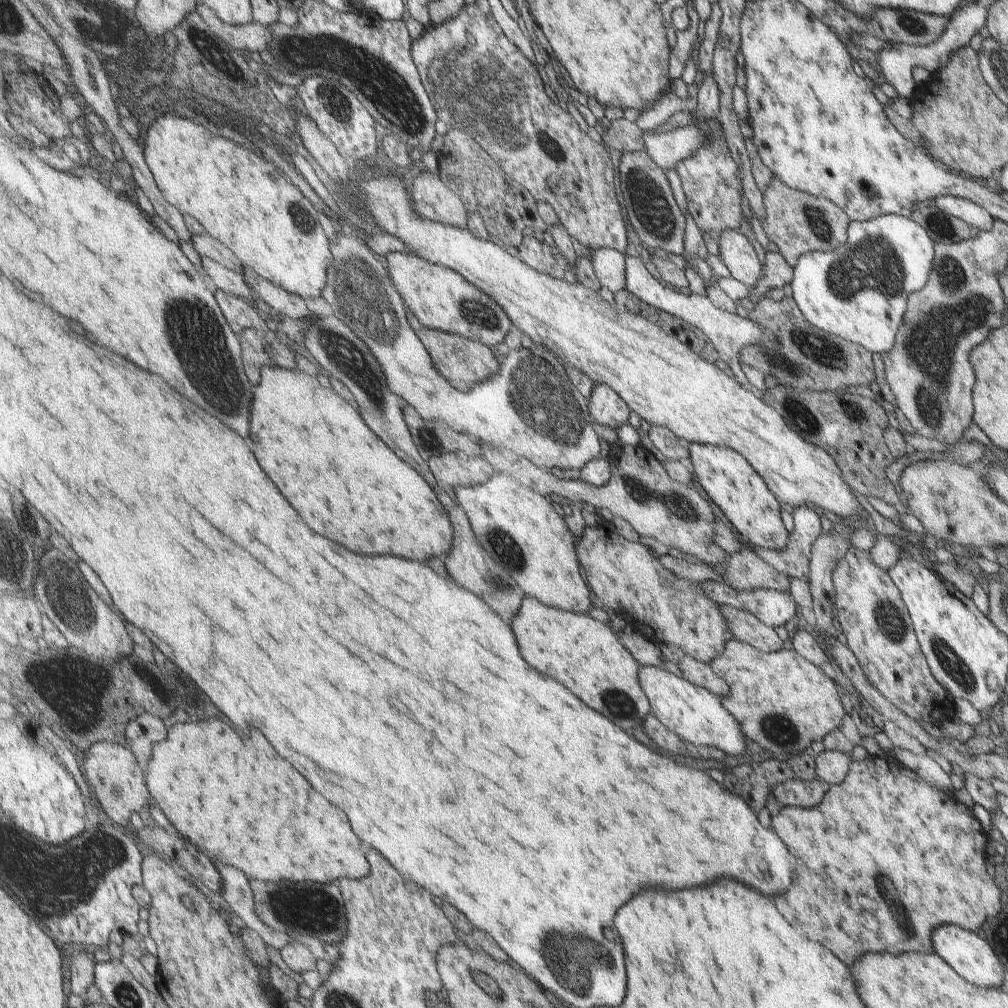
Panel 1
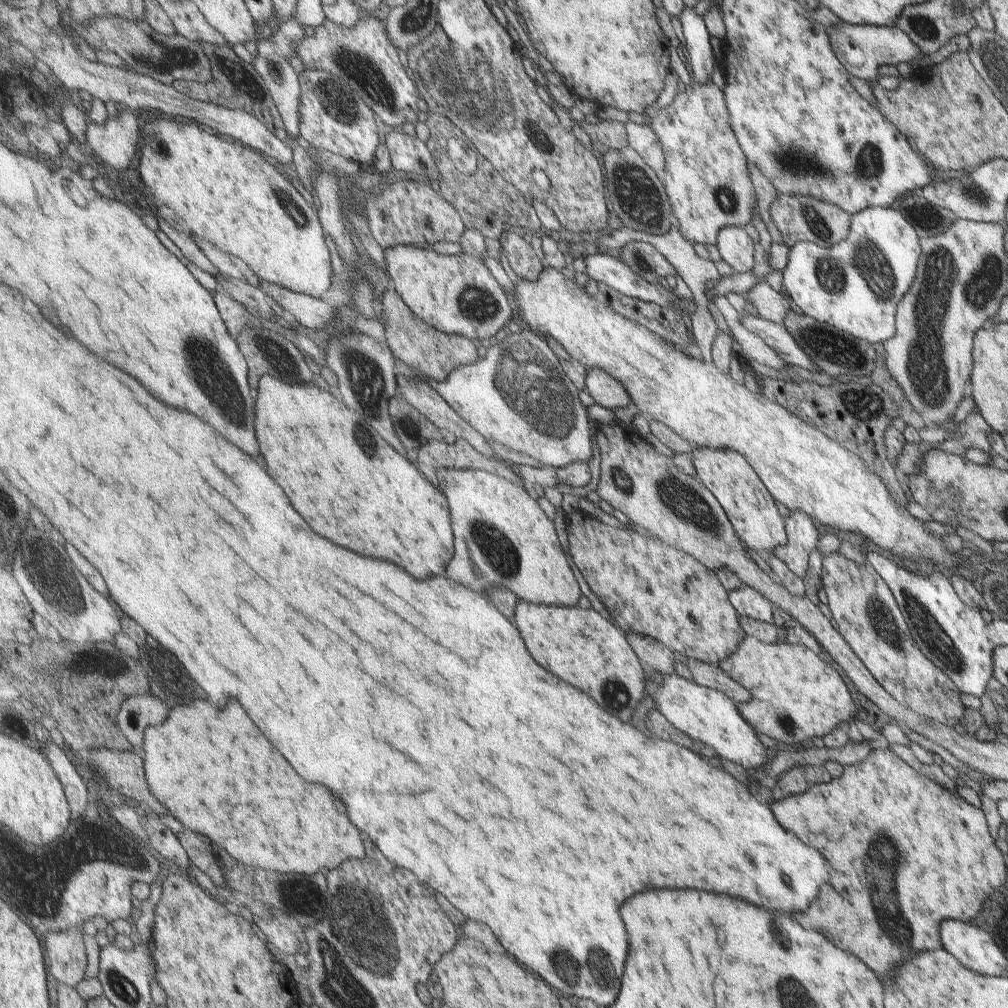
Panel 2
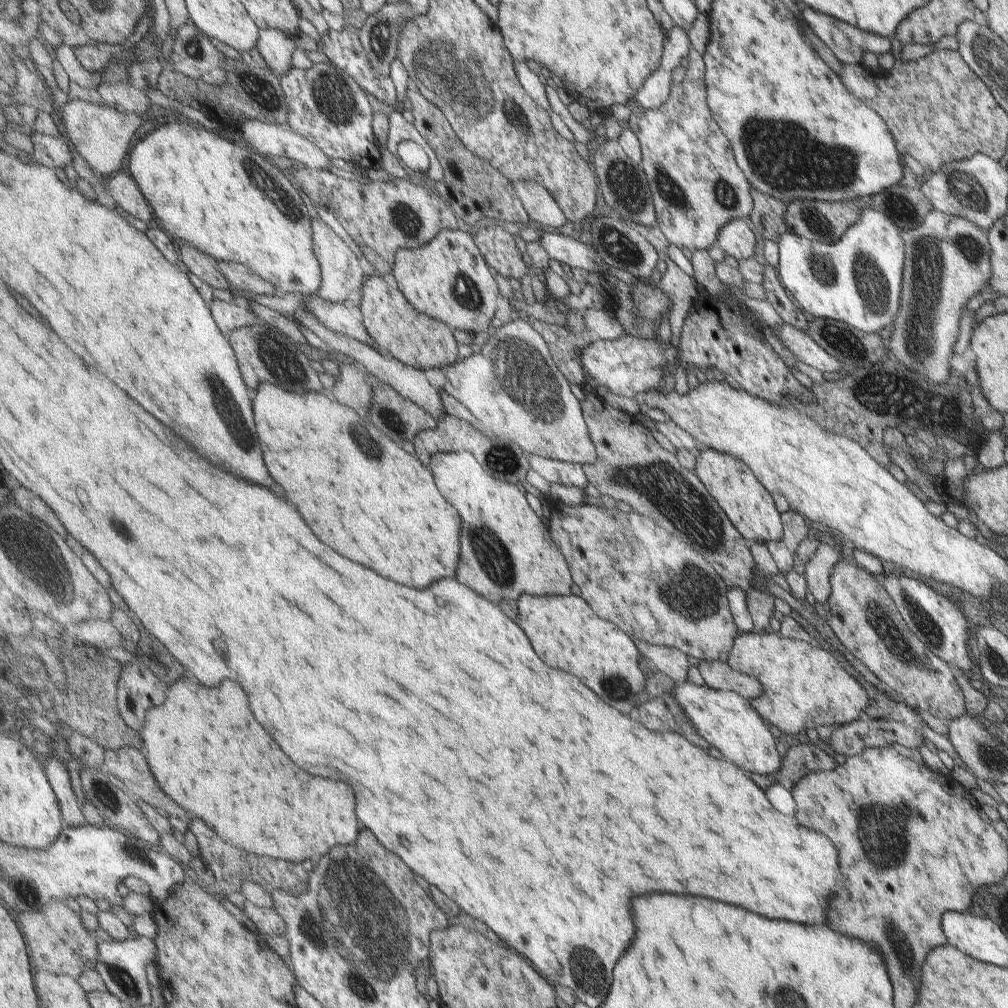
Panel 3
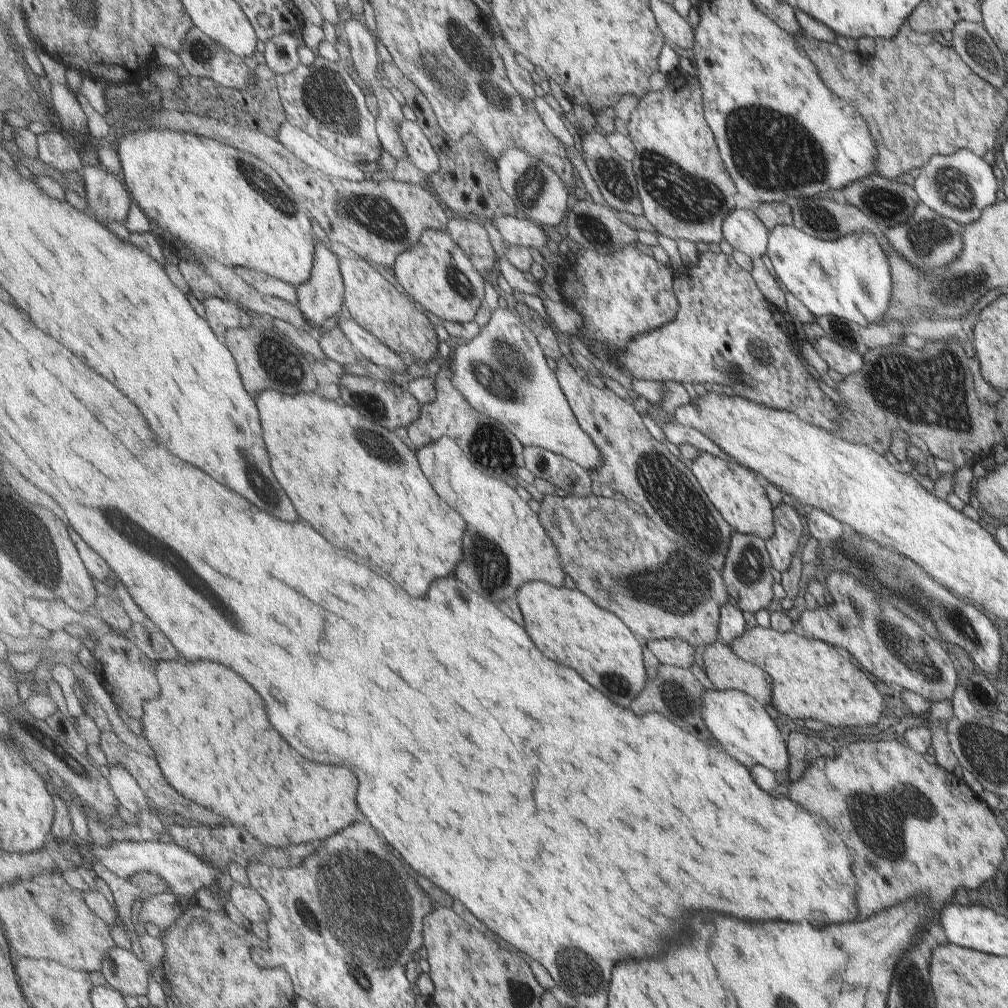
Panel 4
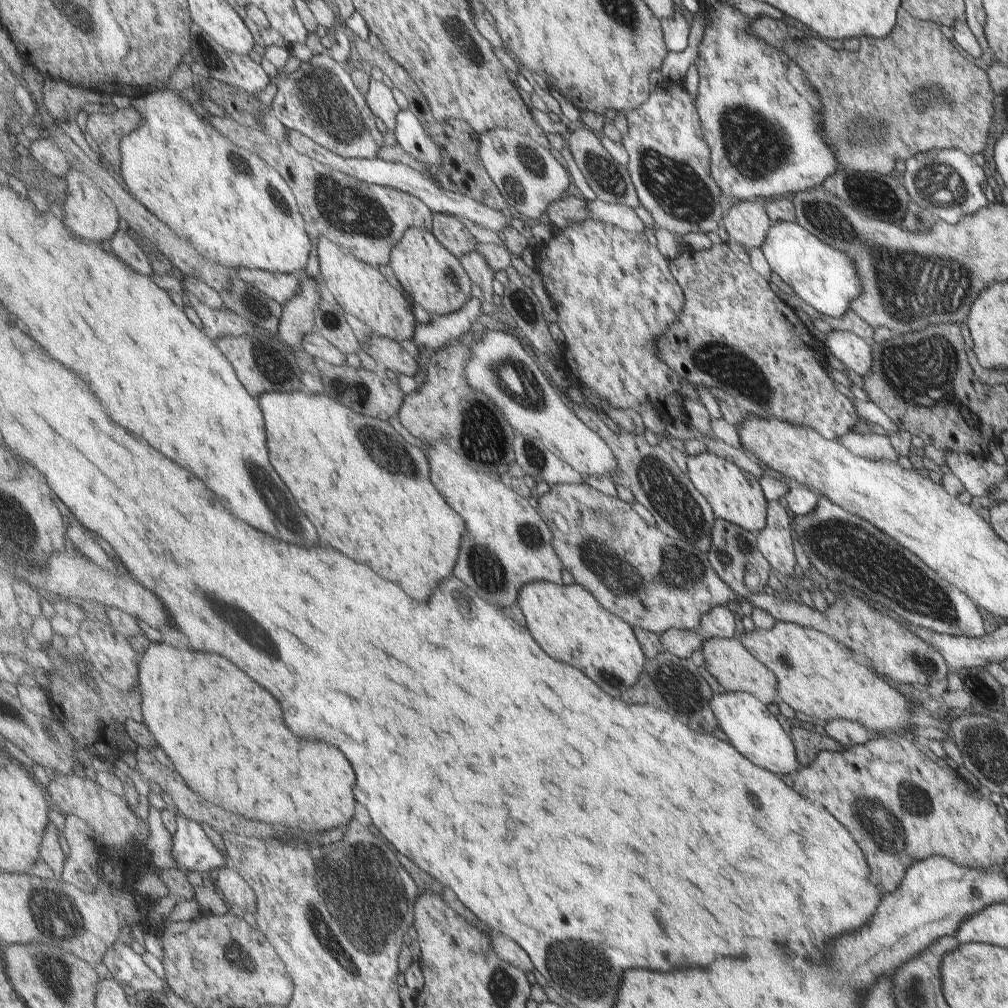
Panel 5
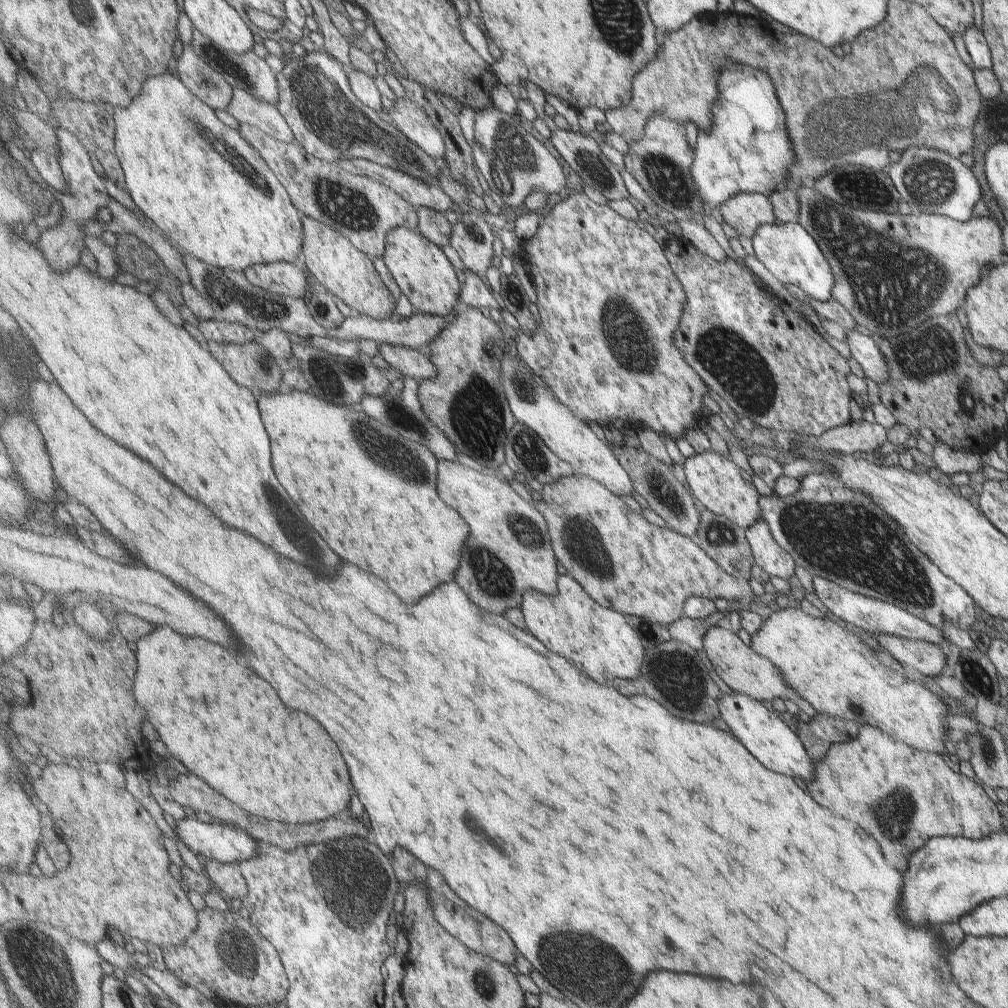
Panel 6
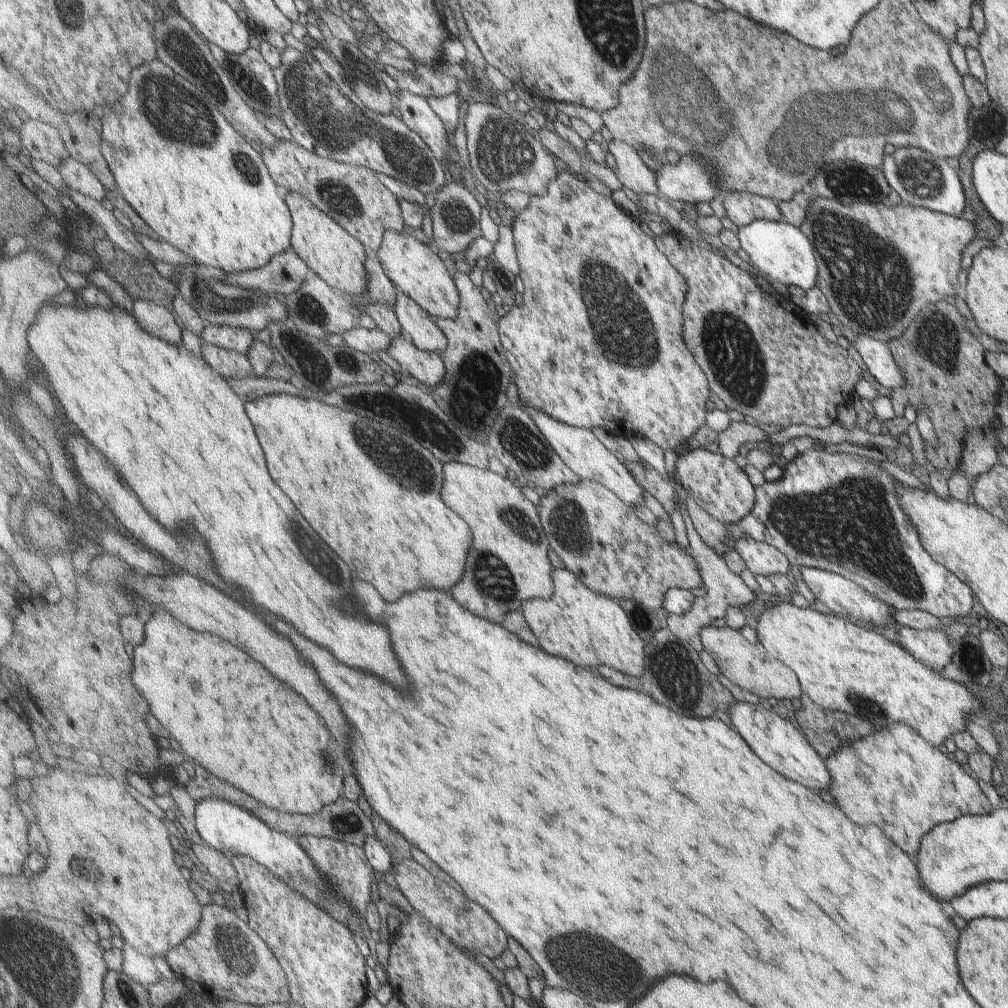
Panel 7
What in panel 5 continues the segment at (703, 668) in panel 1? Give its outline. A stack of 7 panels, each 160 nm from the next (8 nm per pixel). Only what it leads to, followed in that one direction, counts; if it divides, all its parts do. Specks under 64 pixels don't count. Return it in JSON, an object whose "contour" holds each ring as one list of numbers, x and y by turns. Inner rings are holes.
{"contour":[[705,637,702,642,702,656,707,672,719,683,725,691,745,691,760,699,762,703,777,702,776,678,762,662,753,658,746,648,741,646,738,639,720,639]]}

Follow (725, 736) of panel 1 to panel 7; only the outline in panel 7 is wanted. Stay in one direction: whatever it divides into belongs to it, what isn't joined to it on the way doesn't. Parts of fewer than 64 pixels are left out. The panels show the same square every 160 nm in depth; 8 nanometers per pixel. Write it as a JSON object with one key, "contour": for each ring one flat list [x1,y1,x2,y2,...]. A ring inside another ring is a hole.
{"contour":[[736,700,728,706,727,715,737,734,741,734,741,738,745,738,745,742,749,742,749,746,753,746,753,750,757,750,757,754,761,754,761,758,765,758,765,762,773,766,773,770,777,770,779,774,785,774,785,778,793,778,795,782,801,782,803,786,809,786,815,790,827,788,829,774,821,758,811,750,807,740,787,720,761,708,759,703,755,706,749,702]]}

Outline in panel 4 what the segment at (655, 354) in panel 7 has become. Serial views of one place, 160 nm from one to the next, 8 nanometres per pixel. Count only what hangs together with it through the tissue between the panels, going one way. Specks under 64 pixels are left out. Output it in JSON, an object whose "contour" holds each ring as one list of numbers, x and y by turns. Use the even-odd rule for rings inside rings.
{"contour":[[635,245,628,246,623,253,609,256,582,248,574,266,559,270,559,280,562,286,562,300,575,307,586,320,581,336,585,336,587,340,604,342,616,352,616,356,622,353,628,342,636,336,667,325,675,318,678,311,678,302,671,288,669,270,665,265,657,264,651,256,641,252]]}

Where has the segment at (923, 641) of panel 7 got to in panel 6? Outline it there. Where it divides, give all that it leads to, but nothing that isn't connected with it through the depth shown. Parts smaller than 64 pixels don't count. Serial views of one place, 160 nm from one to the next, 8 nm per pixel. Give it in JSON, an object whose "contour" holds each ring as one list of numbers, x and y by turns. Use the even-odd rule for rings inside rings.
{"contour":[[878,634,874,637,901,667,905,664,924,676,935,677,945,666,945,658,937,648,937,644,929,644,923,640,902,639,894,635]]}

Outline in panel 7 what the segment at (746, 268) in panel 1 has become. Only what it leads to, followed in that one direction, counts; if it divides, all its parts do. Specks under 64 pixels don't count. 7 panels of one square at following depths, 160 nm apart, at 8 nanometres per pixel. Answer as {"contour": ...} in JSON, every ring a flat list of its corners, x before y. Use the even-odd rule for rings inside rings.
{"contour":[[735,191,722,196,727,218,736,226,753,220,782,221,779,205,773,199,752,193]]}

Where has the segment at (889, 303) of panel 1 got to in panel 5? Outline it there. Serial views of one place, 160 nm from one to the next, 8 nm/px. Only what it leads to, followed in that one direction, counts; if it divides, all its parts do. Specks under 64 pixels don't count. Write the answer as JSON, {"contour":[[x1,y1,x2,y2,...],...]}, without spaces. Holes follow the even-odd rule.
{"contour":[[796,221,771,224,760,250,769,265,791,290,813,310,838,319,851,310,850,303,862,294,862,282,854,260,844,252,830,247]]}

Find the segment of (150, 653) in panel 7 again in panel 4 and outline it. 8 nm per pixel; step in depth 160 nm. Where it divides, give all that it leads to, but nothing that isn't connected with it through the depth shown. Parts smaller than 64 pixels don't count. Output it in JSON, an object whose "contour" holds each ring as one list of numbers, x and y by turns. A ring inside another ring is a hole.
{"contour":[[161,662,157,668,157,676,159,682,163,686,163,692,157,700,147,701,143,705,144,715,142,716,142,730,144,738,148,741,150,748,154,752,155,760,160,764,162,773,165,775,167,782,171,788,178,790,183,796,190,801,197,802,207,810,213,810,215,814,223,816,225,820,231,820,237,826,247,828,251,834,255,834,257,838,269,847,288,847,291,845,305,845,307,843,323,845,328,838,343,832,347,826,351,826,357,818,359,818,359,808,355,804,355,794,359,788,359,780,355,778,355,774,347,768,339,768,339,766,321,766,315,762,305,760,297,750,293,750,281,736,279,732,271,726,269,716,265,712,265,704,263,698,259,696,259,692,245,682,245,678,241,678,237,672,233,672,227,666,215,664,215,662,197,662,197,664,181,664,181,662]]}

